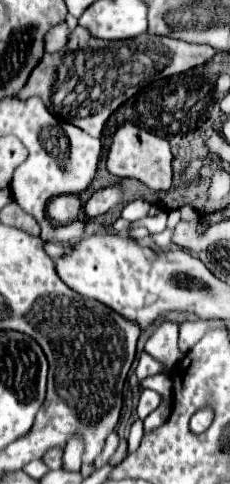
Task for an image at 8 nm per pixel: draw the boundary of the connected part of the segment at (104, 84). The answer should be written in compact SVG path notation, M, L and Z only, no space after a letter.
M74 28L68 34L66 46L54 54L44 54L42 62L38 62L38 66L32 70L30 78L26 80L26 86L22 86L22 90L18 92L20 100L26 100L30 96L40 96L42 102L46 104L46 108L62 122L70 122L74 126L78 126L80 130L88 132L94 138L100 138L102 128L106 124L106 120L110 118L110 114L128 100L128 92L130 96L134 96L134 92L158 78L168 78L180 72L186 72L194 66L202 66L204 62L208 62L214 56L214 48L210 46L198 46L198 44L188 44L188 42L180 42L174 38L166 38L166 36L152 36L148 32L144 32L140 38L130 38L130 40L98 40L92 38L84 28Z

